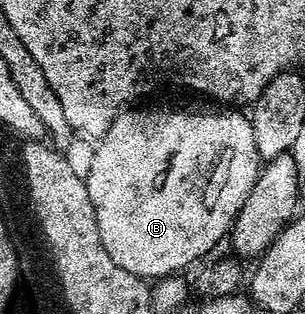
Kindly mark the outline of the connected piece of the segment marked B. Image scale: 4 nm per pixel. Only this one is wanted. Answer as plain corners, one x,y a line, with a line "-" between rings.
137,106
135,109
125,109
118,112
112,119
112,124
105,129
95,144
96,152
92,155
92,164
86,171
86,182
88,184
88,193
90,201
96,214
96,225
100,234
100,241
106,253
126,273
149,277
148,275
168,275
171,273
180,273
183,267
191,265
195,259
203,260
208,250
219,241
220,238
227,236
232,230
232,222
236,220
237,213
242,209
254,181
260,175
262,160
256,142
254,141
254,129
252,120
247,114
244,115
240,109
216,109
220,111
188,111
184,112
182,108
176,107
173,111
151,111
148,107

